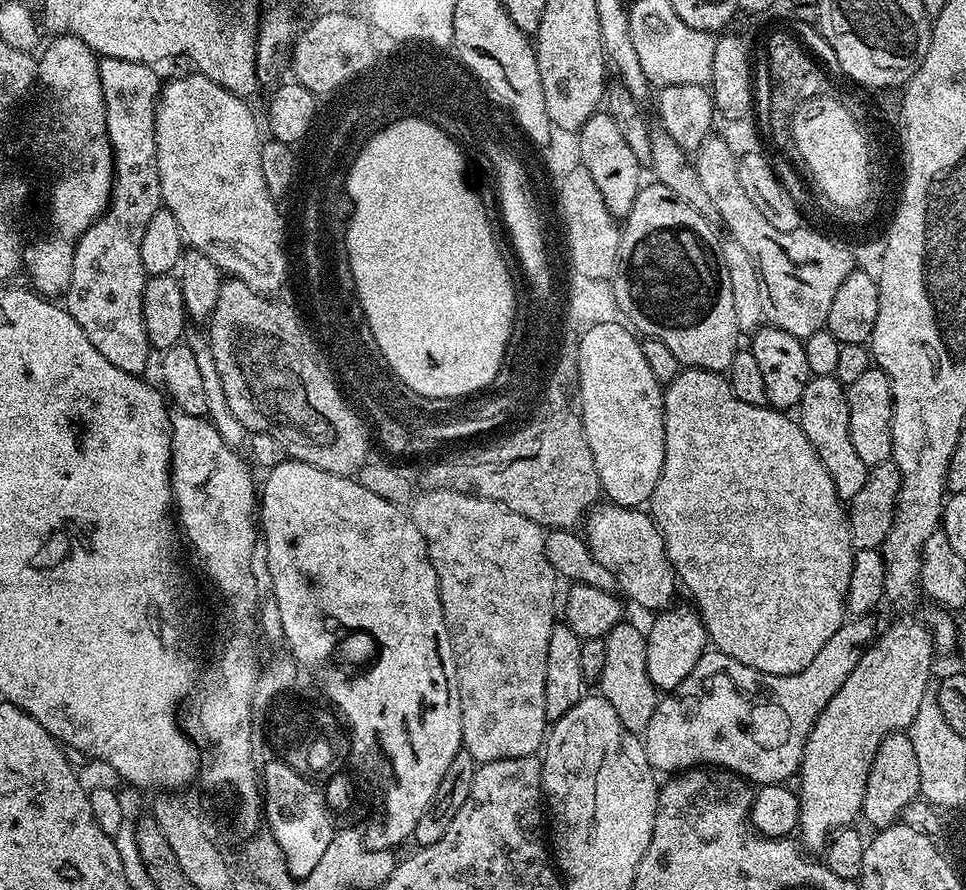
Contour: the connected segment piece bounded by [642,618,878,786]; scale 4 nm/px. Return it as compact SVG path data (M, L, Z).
M848 618L841 628L826 641L826 646L818 650L814 662L798 674L779 676L762 674L750 666L742 666L725 652L705 651L691 670L672 691L665 693L656 704L654 715L642 733L647 761L653 771L663 774L679 774L695 767L718 767L725 772L734 772L756 786L765 784L783 784L791 781L799 773L800 763L810 738L814 722L822 710L838 694L842 682L858 666L862 654L872 647L878 635L878 627L872 618Z

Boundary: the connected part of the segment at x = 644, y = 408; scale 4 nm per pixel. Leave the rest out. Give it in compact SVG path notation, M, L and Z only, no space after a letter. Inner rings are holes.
M612 318L602 321L583 335L578 346L580 420L586 430L586 442L590 442L590 454L594 454L594 470L598 470L601 493L611 503L623 508L640 508L651 501L654 486L662 474L664 394L661 381L654 378L642 355L640 340L623 323L620 324L615 324Z

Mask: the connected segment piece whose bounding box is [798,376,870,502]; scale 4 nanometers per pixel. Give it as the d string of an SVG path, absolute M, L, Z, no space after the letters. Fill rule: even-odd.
M813 376L808 381L798 405L798 423L800 428L810 438L810 446L822 458L822 466L830 474L834 482L834 490L841 500L851 502L854 494L866 486L866 478L870 469L854 450L854 442L850 442L850 406L845 385L835 376Z

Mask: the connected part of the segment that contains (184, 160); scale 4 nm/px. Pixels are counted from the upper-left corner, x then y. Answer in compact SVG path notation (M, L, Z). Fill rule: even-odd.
M193 74L193 76L180 76L163 85L160 90L160 98L156 101L156 145L158 146L158 178L160 179L160 199L163 207L178 218L180 232L184 235L184 243L189 249L196 249L210 258L210 262L217 265L221 273L229 277L241 280L246 286L250 286L261 294L276 294L282 282L288 276L288 252L284 249L284 220L280 217L280 208L277 197L266 186L266 180L262 174L262 137L260 128L256 125L256 116L248 109L249 101L242 96L236 96L230 90L218 86L210 78Z

